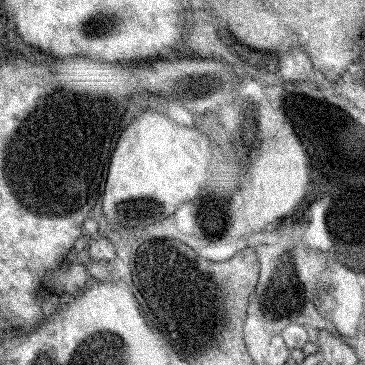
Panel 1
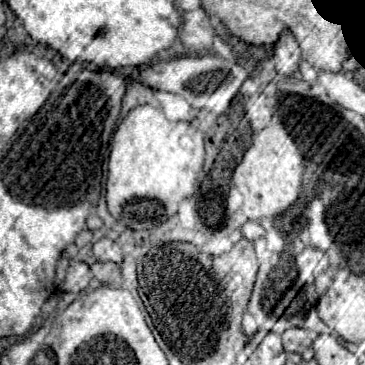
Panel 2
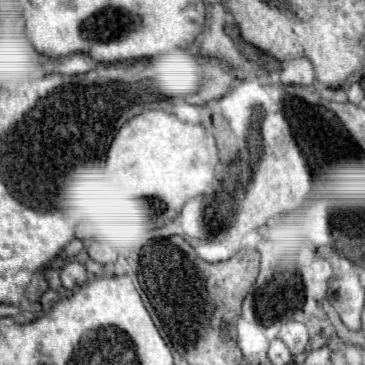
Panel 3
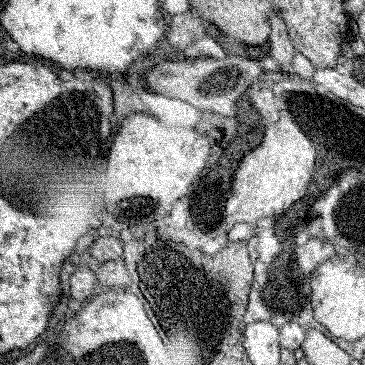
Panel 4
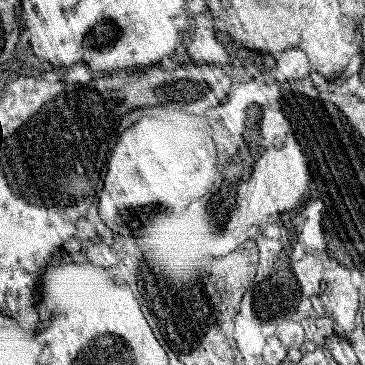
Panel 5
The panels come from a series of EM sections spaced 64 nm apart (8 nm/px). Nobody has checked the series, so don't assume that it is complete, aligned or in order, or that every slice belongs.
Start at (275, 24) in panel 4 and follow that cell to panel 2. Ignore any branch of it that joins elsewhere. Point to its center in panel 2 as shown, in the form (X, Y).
(288, 55)

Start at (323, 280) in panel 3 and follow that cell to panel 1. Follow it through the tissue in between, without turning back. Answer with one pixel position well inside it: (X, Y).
(309, 270)

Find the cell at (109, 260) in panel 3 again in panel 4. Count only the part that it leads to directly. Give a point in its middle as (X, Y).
(107, 249)

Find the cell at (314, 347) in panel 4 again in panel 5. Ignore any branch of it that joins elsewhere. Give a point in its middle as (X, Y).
(339, 348)

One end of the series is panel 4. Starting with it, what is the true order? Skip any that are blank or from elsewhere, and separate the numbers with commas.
4, 2, 1, 5, 3

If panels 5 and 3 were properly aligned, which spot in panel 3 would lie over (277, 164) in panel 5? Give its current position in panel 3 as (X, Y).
(276, 165)

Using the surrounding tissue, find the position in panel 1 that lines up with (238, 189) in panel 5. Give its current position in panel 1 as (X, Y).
(234, 197)

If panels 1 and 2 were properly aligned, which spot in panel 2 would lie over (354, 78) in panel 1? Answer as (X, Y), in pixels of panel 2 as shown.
(348, 77)

